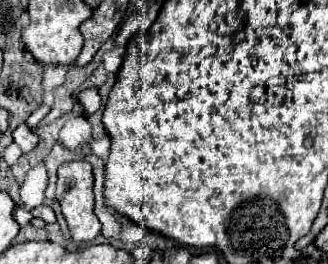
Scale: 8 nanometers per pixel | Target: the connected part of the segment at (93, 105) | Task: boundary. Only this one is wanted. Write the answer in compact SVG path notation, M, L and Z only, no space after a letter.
M95 87L81 91L77 99L79 99L85 115L91 115L91 113L95 113L101 107L101 97L99 97L99 91Z

